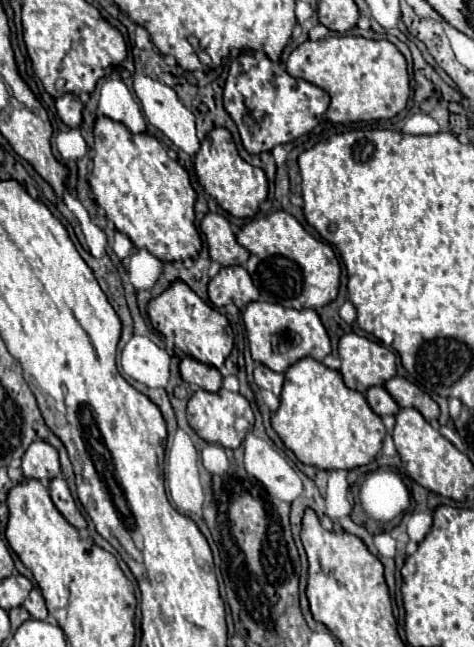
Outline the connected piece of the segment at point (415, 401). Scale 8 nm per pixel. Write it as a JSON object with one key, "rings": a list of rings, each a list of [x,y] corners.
{"rings":[[[393,377],[385,383],[385,389],[391,393],[399,407],[415,407],[425,417],[425,421],[429,421],[433,427],[439,427],[439,405],[418,385],[403,377]]]}

